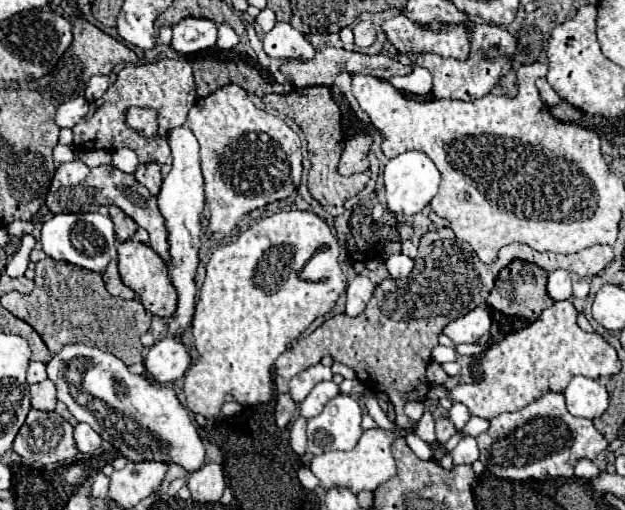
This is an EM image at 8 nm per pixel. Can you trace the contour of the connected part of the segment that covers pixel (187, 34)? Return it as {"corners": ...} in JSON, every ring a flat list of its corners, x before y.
{"corners":[[184,19,172,27,172,49,182,55,212,49,216,45,216,25,208,19]]}

